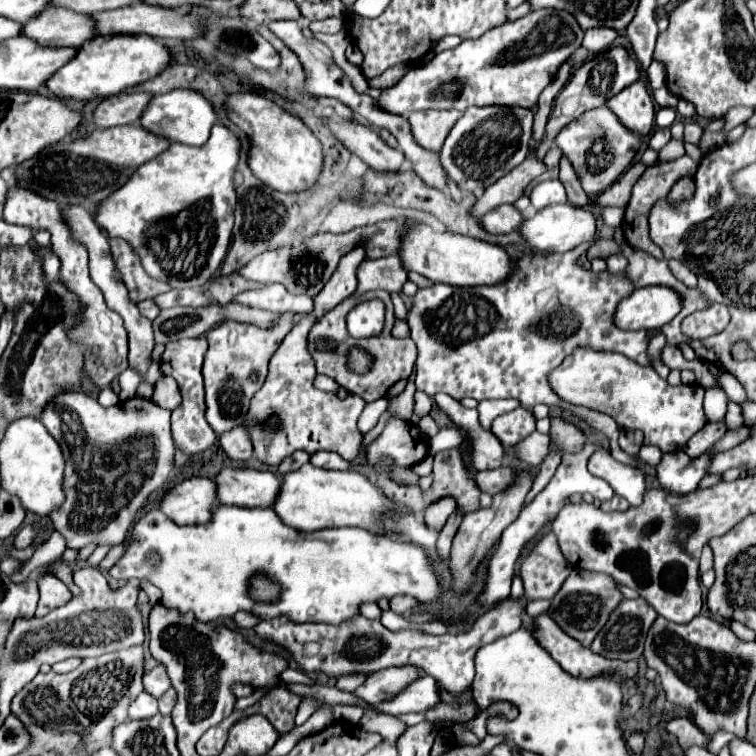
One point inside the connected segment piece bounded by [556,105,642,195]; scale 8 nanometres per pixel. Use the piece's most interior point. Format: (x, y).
(600, 148)

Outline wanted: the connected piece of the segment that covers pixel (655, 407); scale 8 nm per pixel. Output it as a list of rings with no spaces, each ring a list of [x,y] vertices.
[[[578,349],[550,373],[548,381],[564,401],[606,413],[620,429],[642,431],[644,445],[656,445],[664,453],[682,449],[688,439],[708,423],[702,407],[702,385],[670,385],[652,367],[640,367],[620,353]]]

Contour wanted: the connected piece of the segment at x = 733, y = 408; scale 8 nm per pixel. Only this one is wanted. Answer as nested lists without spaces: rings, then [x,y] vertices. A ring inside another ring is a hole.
[[[728,401],[728,413],[726,413],[726,425],[736,431],[740,427],[744,427],[744,417],[742,417],[742,407],[738,407],[736,403]]]

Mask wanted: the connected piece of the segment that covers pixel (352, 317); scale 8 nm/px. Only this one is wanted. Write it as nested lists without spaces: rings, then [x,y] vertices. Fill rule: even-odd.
[[[380,299],[360,303],[348,313],[346,319],[348,333],[356,339],[380,335],[380,331],[384,331],[384,303]]]

